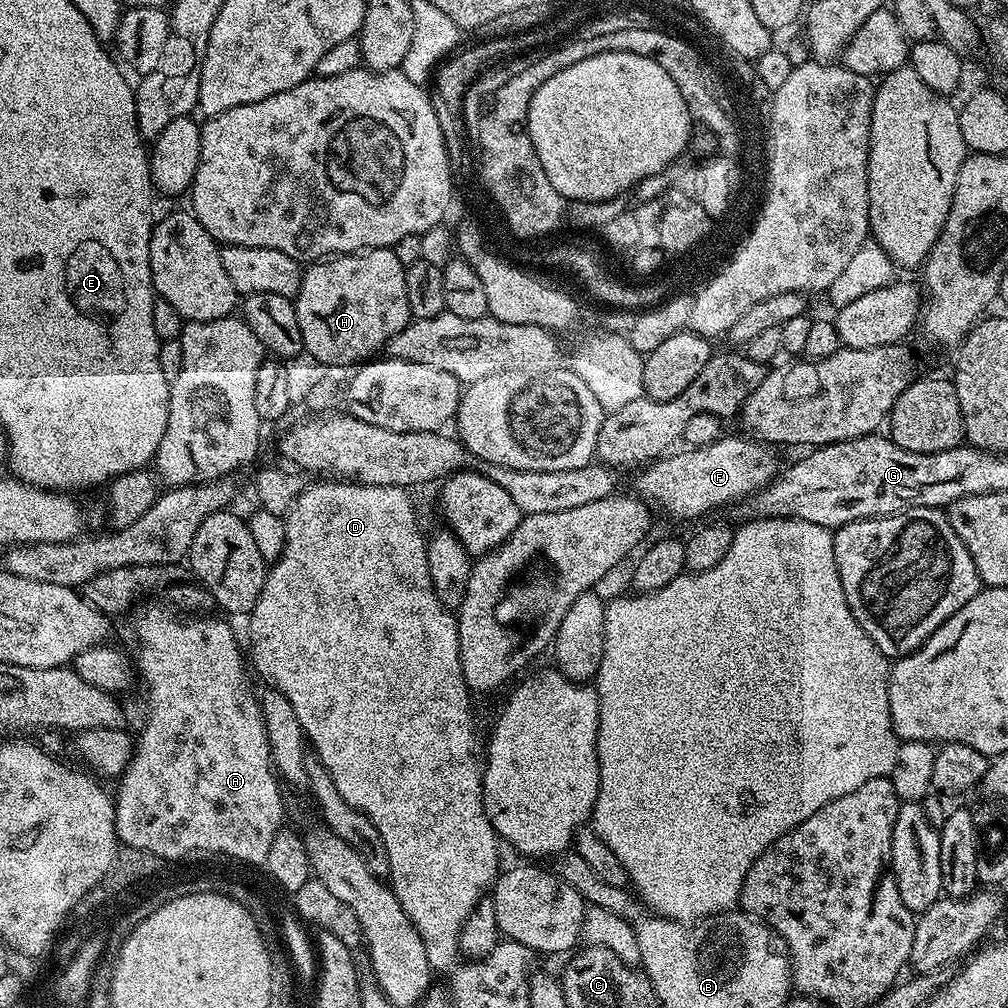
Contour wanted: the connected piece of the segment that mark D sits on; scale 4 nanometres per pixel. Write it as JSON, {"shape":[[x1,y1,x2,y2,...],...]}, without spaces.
{"shape":[[355,482,320,483,324,484,316,484,305,492,303,489,287,513,284,553,267,569,264,589,247,621,248,632,252,635,250,664,269,680,267,683,271,687,286,694,290,706,294,706,294,714,298,714,307,743,316,747,315,759,327,770,330,778,334,778,338,794,342,794,352,808,366,814,366,818,374,822,378,834,382,834,382,842,390,858,390,887,396,893,396,900,422,938,433,973,448,974,461,959,460,935,464,924,485,899,502,871,502,844,484,809,484,777,481,761,476,761,476,728,472,725,472,704,468,701,470,693,462,674,457,617,440,601,430,582,426,536,420,533,416,508,405,489,372,488,369,484]]}

